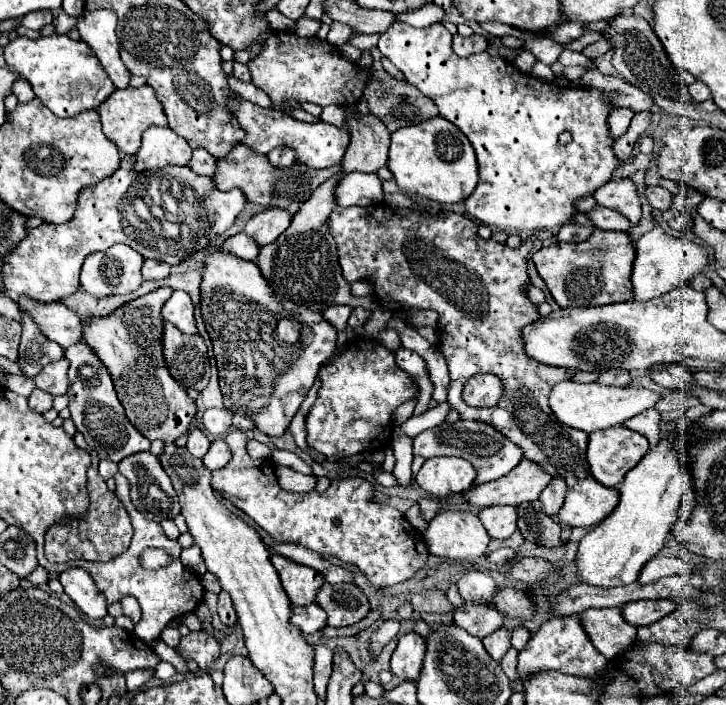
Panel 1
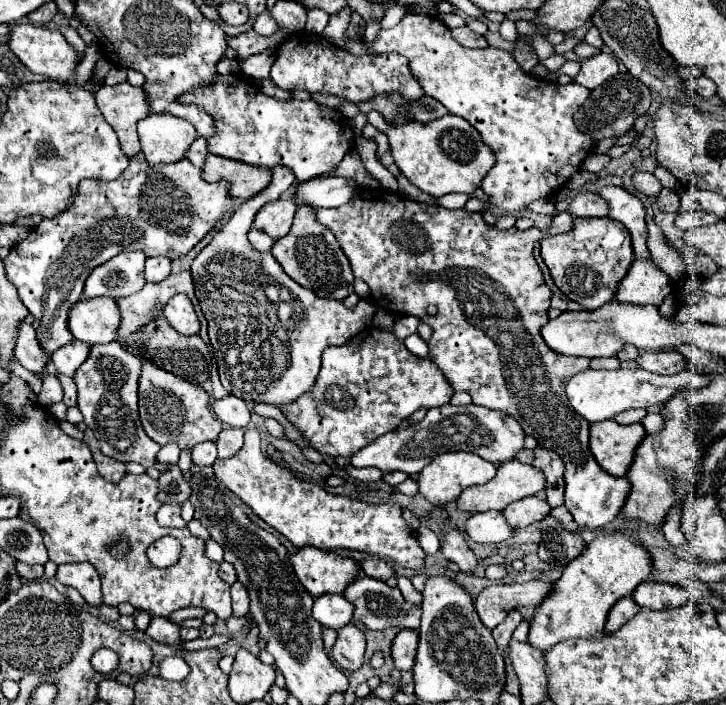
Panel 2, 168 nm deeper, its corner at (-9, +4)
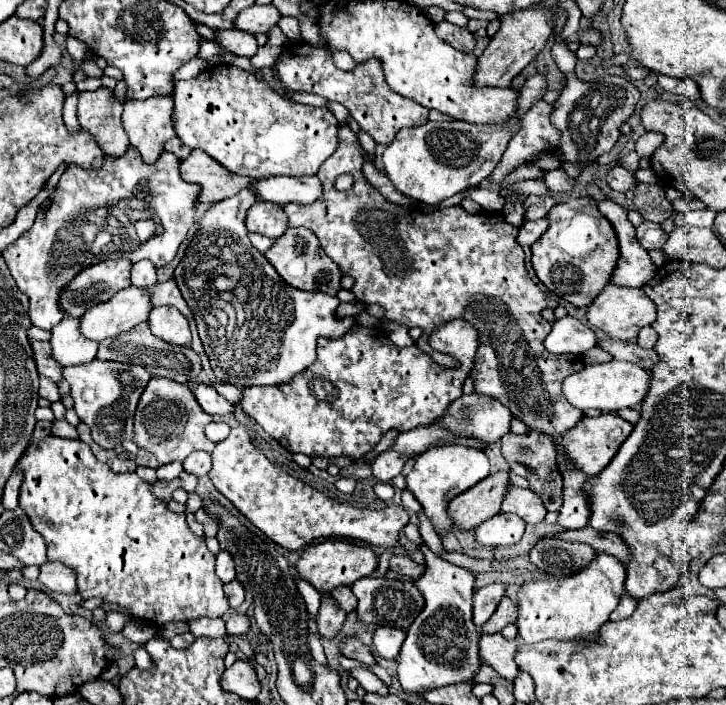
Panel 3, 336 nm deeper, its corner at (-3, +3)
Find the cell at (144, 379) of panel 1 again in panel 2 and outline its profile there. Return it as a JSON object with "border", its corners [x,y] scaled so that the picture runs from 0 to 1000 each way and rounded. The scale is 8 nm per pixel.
{"border":[[[196,506],[193,546],[190,546],[190,577],[193,597],[207,623],[218,631],[229,631],[234,626],[245,628],[248,637],[267,634],[275,626],[298,626],[306,611],[306,600],[289,583],[289,563],[281,552],[234,532],[231,526],[209,518],[201,506]]]}

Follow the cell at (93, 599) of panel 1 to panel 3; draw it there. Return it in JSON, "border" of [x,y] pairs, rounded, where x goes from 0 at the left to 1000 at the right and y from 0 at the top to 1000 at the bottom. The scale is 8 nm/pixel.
{"border":[[[63,797],[55,803],[52,826],[66,840],[85,840],[85,843],[102,843],[105,840],[105,814],[99,806],[80,800],[80,797]]]}

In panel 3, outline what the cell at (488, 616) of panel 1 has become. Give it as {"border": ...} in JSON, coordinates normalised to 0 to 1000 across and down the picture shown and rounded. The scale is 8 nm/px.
{"border":[[[675,828],[653,837],[653,860],[650,860],[650,882],[664,888],[683,865],[689,848],[694,845],[694,828]]]}

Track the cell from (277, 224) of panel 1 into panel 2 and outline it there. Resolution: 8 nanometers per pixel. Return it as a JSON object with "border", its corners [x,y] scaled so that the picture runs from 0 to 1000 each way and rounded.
{"border":[[[383,282],[383,285],[366,288],[355,299],[350,311],[350,322],[372,333],[375,339],[386,339],[397,333],[405,305],[408,305],[408,288],[402,282]]]}

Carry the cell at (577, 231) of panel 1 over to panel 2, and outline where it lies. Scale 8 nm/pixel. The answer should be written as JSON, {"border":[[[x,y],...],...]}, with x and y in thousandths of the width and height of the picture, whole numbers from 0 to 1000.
{"border":[[[777,299],[777,302],[769,302],[760,316],[758,316],[758,330],[760,333],[771,333],[771,330],[782,330],[788,328],[788,319],[791,319],[791,308],[785,299]]]}

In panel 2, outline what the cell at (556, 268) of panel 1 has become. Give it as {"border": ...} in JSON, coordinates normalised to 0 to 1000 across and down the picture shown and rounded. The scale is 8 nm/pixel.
{"border":[[[791,311],[791,325],[777,333],[747,339],[747,367],[755,376],[766,407],[804,438],[824,438],[846,424],[848,404],[862,393],[873,359],[865,328],[854,313],[829,311]]]}

